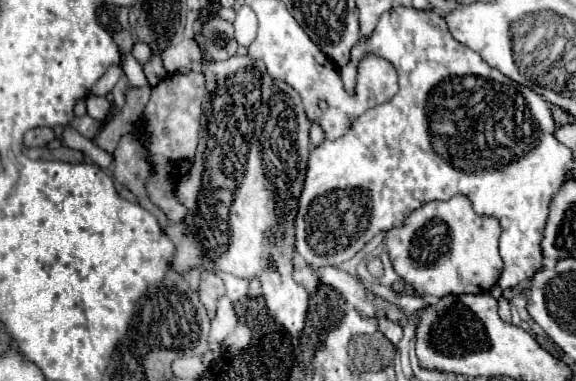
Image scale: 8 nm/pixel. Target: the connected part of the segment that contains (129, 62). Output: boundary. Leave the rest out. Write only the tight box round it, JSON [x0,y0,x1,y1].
[122,55,148,87]

